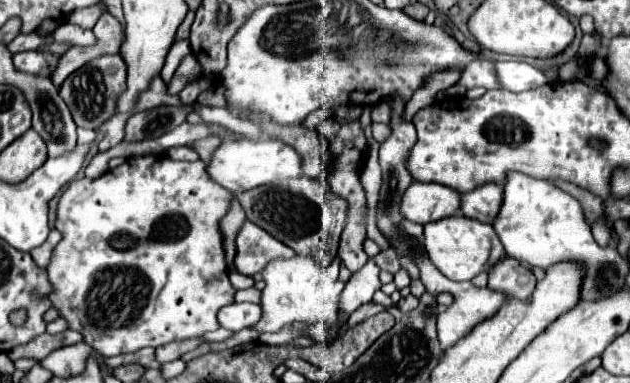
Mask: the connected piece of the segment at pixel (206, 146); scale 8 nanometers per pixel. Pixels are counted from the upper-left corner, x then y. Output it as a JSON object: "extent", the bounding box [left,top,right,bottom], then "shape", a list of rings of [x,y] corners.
{"extent":[193,136,221,166],"shape":[[[213,136],[213,138],[207,138],[207,140],[199,140],[199,142],[195,142],[193,148],[197,150],[199,158],[209,166],[209,164],[211,164],[211,156],[213,156],[213,152],[217,150],[219,144],[221,144],[221,140],[219,140],[217,136]]]}

